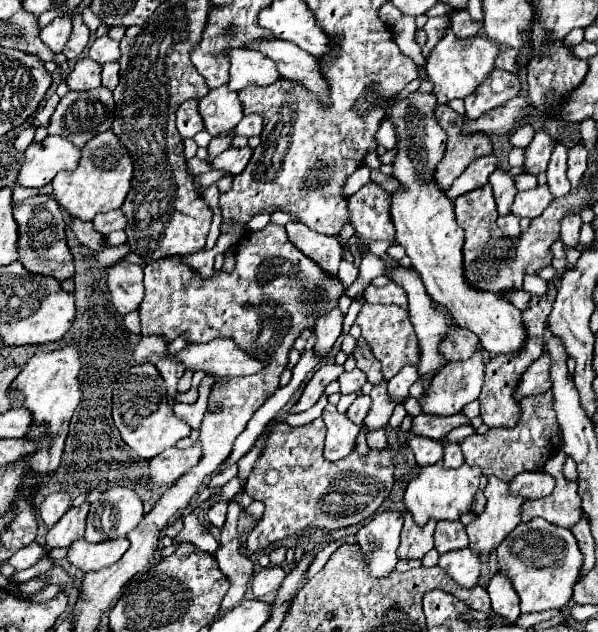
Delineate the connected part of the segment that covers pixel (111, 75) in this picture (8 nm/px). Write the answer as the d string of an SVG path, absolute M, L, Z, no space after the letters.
M105 64L103 66L103 86L109 90L115 90L115 86L119 84L119 64Z

